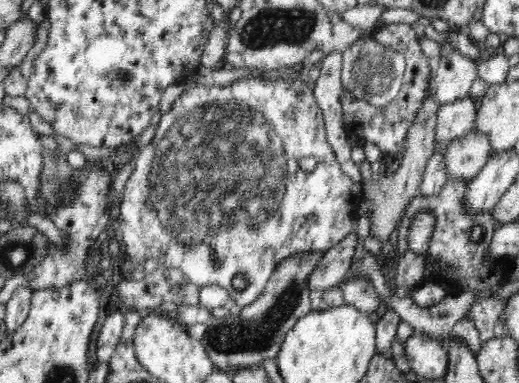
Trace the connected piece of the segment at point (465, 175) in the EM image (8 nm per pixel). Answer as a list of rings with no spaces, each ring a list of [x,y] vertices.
[[[472,130],[462,138],[450,141],[441,150],[446,178],[468,182],[482,170],[491,157],[492,145],[488,135]]]

